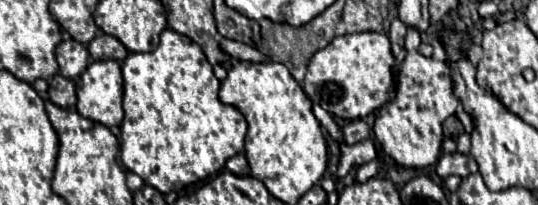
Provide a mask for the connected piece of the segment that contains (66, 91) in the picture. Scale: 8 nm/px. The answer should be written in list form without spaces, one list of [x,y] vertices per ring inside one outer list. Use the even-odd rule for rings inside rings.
[[[55,74],[49,82],[49,100],[59,108],[75,108],[75,86],[71,80],[63,78],[61,74]]]

